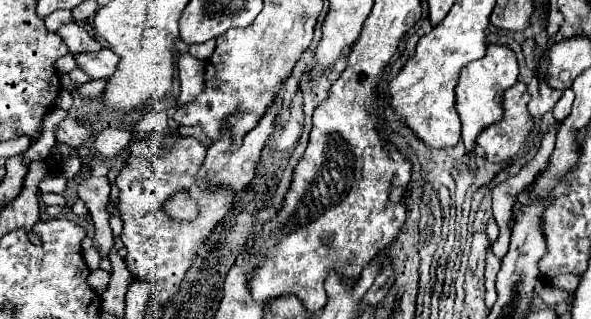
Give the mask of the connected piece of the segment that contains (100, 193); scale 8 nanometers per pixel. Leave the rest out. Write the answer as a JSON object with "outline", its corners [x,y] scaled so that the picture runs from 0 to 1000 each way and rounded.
{"outline":[[[147,555],[134,574],[134,618],[147,636],[147,655],[157,680],[161,705],[161,755],[171,768],[188,762],[188,712],[184,712],[184,567],[181,555]]]}

